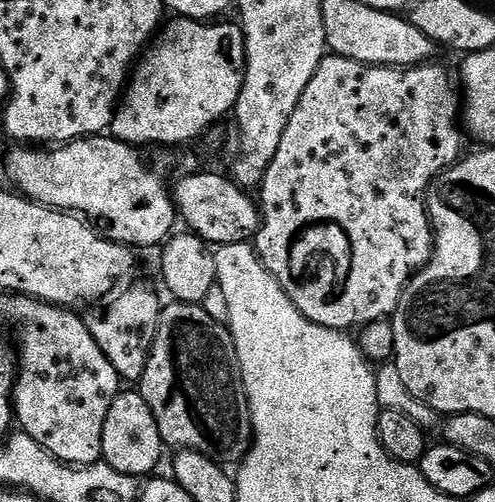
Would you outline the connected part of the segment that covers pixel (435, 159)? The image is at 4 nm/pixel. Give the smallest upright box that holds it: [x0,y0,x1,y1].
[253,53,465,333]

